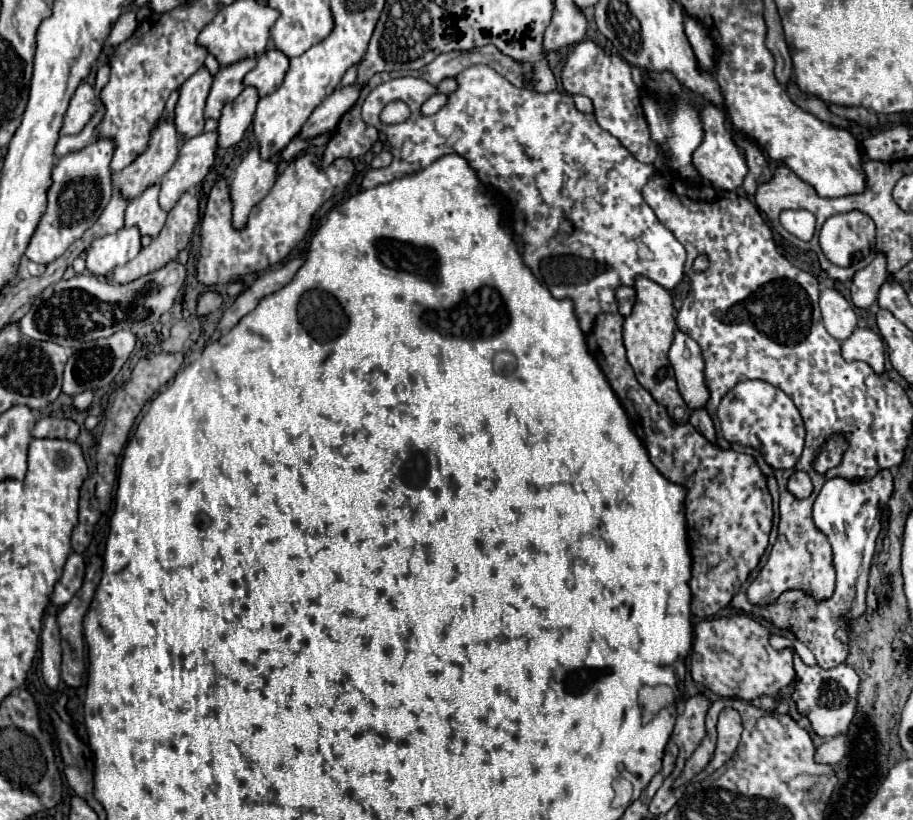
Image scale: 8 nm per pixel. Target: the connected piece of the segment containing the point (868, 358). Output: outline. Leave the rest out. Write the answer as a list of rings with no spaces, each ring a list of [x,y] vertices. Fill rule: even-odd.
[[[856,328],[850,338],[842,342],[842,356],[844,360],[864,360],[866,364],[872,366],[874,372],[882,374],[884,372],[884,344],[882,338],[872,332],[870,328]]]

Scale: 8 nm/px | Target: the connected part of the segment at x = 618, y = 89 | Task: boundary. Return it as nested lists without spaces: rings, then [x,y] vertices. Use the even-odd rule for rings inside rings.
[[[578,42],[568,54],[562,68],[562,86],[568,94],[584,94],[594,102],[594,116],[598,124],[616,136],[640,162],[652,164],[658,158],[658,146],[650,138],[648,122],[644,118],[638,88],[630,78],[630,64],[620,56],[606,56],[604,50],[592,42]]]

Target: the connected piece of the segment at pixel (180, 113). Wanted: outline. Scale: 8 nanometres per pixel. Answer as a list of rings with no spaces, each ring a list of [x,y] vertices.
[[[206,66],[198,68],[182,86],[176,104],[176,130],[186,138],[198,136],[204,130],[204,106],[212,86],[212,74]]]

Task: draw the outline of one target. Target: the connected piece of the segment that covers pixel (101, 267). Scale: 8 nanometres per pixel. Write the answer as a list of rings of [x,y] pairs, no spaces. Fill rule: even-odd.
[[[136,226],[122,228],[114,234],[106,234],[102,238],[96,238],[86,252],[86,268],[94,276],[104,276],[110,270],[114,270],[120,264],[130,262],[138,256],[142,248],[142,236],[138,234]]]

